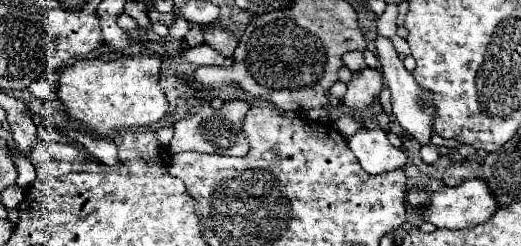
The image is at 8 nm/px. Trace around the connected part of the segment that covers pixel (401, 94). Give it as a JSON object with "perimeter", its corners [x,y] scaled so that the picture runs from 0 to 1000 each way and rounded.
{"perimeter":[[[726,150],[722,159],[722,215],[726,215],[726,248],[729,248],[729,289],[741,321],[741,346],[752,370],[752,451],[764,484],[764,500],[772,508],[772,524],[806,589],[821,589],[825,557],[829,557],[829,508],[837,484],[837,435],[833,435],[833,386],[821,362],[810,362],[795,313],[775,280],[772,248],[764,240],[764,215],[756,207],[749,159],[741,150]]]}

